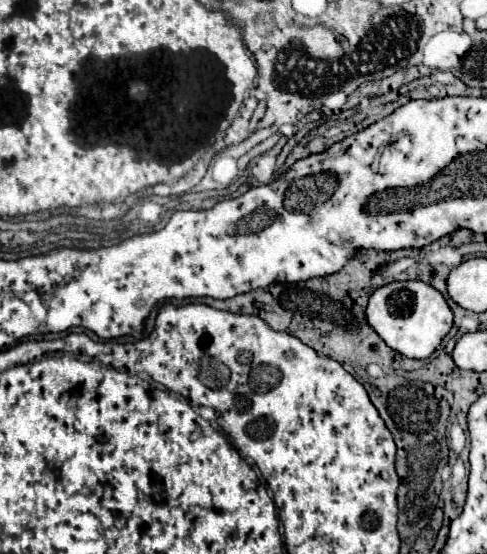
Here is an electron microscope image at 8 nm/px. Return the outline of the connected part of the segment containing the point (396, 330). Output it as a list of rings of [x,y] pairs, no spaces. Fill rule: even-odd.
[[[411,280],[411,282],[391,282],[377,288],[367,306],[367,322],[385,340],[385,344],[407,358],[429,358],[453,326],[453,312],[439,290],[433,286]]]

